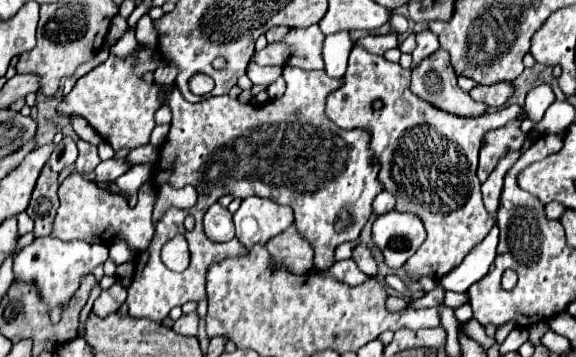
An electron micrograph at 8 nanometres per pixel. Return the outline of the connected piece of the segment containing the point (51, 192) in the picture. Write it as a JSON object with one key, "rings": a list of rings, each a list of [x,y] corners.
{"rings":[[[45,164],[27,210],[27,214],[35,218],[35,230],[33,230],[35,236],[47,236],[51,232],[51,220],[55,218],[55,212],[59,208],[57,188],[59,188],[57,174]]]}

